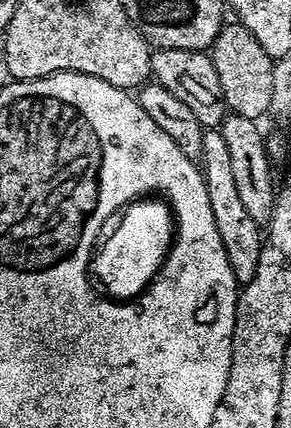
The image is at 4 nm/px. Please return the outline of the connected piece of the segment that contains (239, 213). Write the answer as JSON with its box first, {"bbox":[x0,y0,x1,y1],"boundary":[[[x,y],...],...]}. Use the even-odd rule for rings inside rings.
{"bbox":[199,128,262,283],"boundary":[[[205,128],[199,164],[202,166],[206,195],[210,195],[210,211],[214,211],[214,223],[218,227],[222,247],[226,251],[237,282],[246,283],[254,279],[254,271],[258,271],[262,229],[254,219],[250,219],[250,211],[246,211],[246,206],[242,204],[242,199],[238,196],[238,186],[234,184],[230,154],[228,154],[226,142],[222,140],[219,128]]]}

